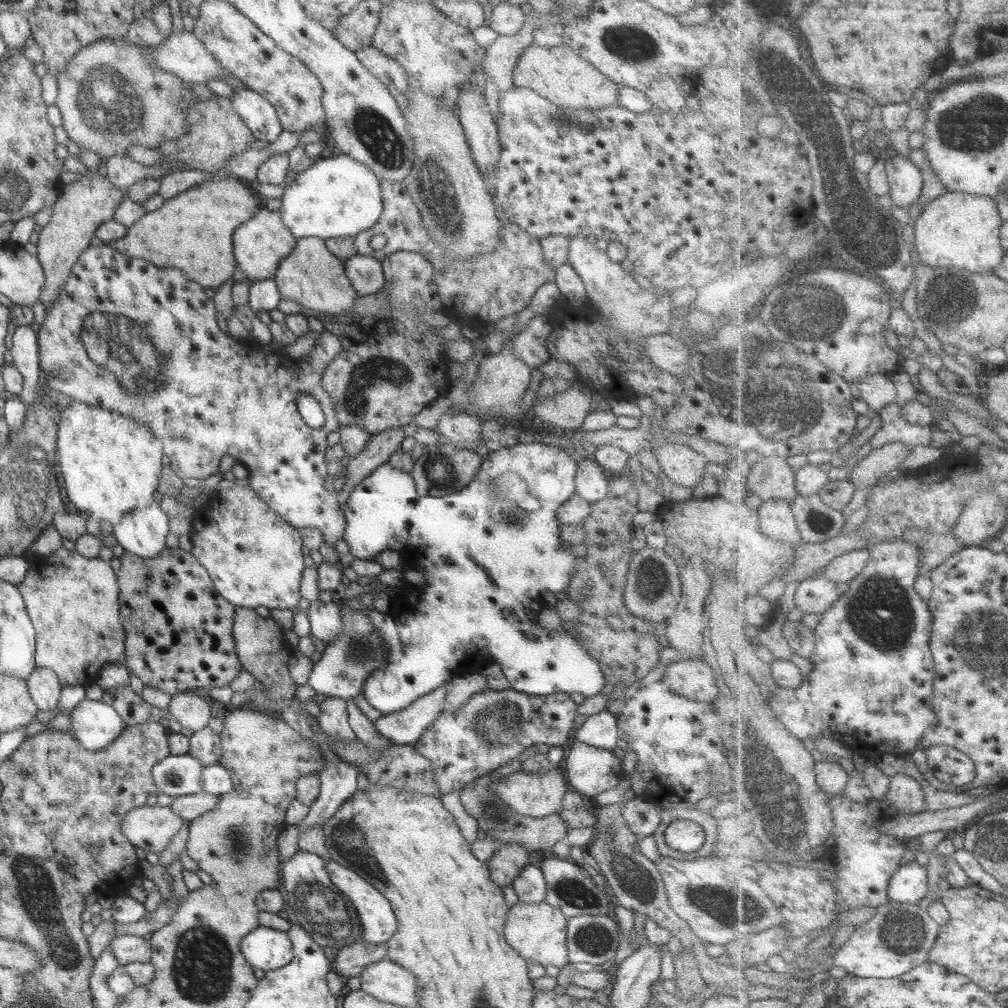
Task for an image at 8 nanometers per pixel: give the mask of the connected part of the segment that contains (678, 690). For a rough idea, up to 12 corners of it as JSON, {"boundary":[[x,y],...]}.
{"boundary":[[703,658],[666,666],[661,680],[688,700],[711,702],[718,694]]}

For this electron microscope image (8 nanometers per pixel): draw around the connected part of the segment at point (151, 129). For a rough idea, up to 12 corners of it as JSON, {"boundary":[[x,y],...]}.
{"boundary":[[99,38],[55,104],[102,161],[182,137],[193,83],[147,45]]}

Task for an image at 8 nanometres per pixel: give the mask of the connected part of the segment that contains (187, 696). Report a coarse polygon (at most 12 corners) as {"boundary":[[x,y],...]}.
{"boundary":[[206,694],[172,695],[167,708],[184,729],[209,726]]}

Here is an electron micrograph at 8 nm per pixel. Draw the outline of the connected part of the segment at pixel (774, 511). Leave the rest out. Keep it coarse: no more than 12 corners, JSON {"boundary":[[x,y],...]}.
{"boundary":[[789,500],[761,506],[764,532],[782,543],[805,542]]}

